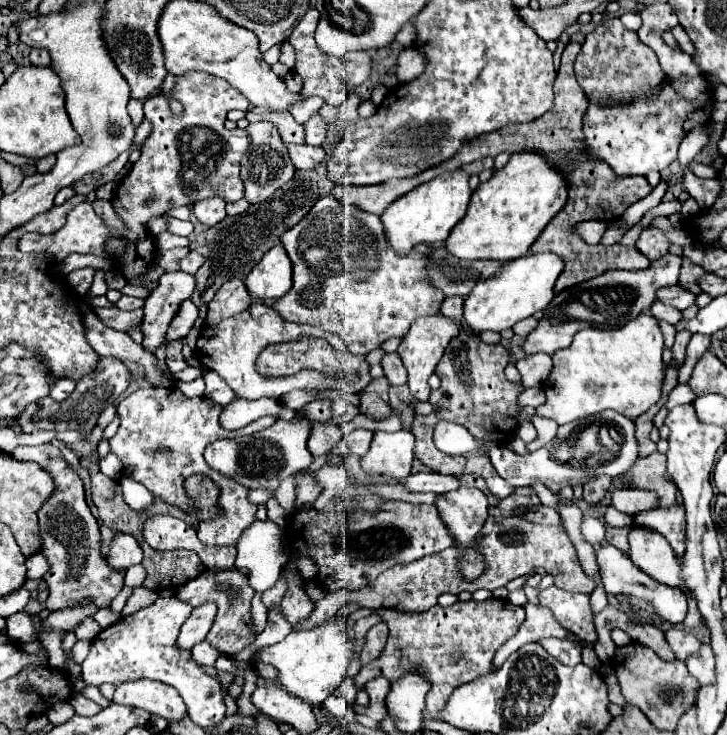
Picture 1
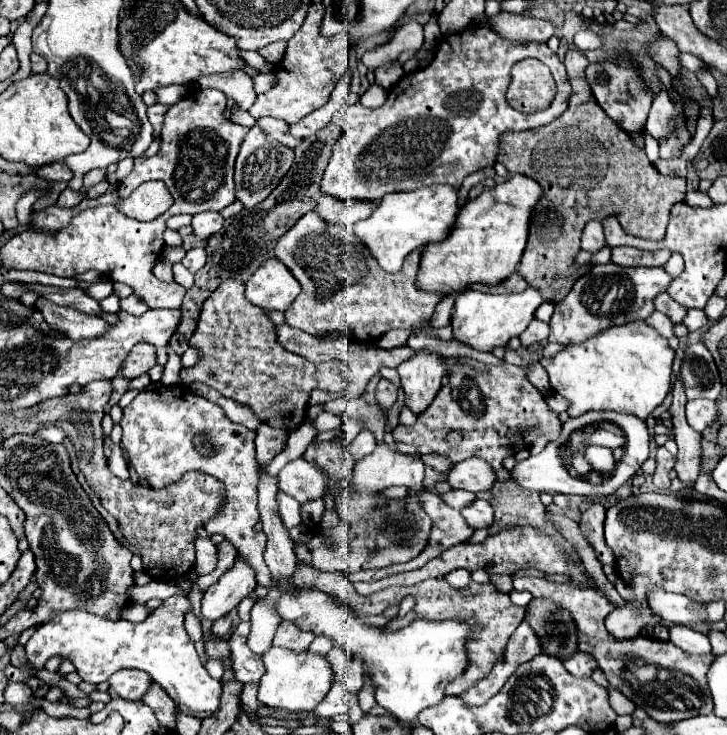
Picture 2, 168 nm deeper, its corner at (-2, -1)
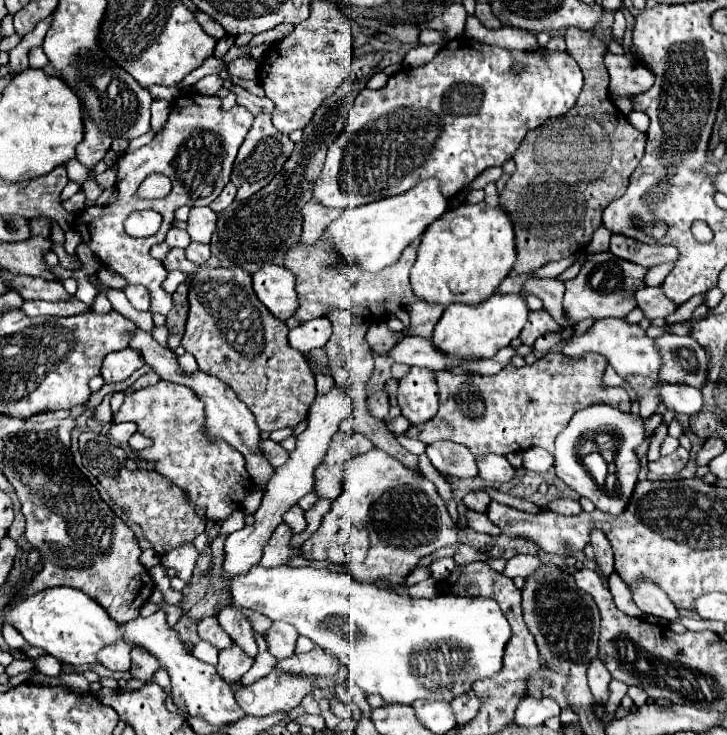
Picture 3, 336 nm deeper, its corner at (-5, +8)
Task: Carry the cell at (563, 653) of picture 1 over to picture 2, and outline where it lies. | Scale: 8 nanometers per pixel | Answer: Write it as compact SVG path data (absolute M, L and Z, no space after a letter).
M577 653L573 659L567 659L563 665L575 677L591 677L591 673L597 669L597 661L589 653Z

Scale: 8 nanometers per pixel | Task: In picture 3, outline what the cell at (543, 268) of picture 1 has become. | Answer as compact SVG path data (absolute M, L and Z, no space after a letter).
M494 292L488 300L466 306L466 304L450 304L446 306L440 322L434 328L432 342L436 348L448 352L456 360L470 360L470 358L490 358L500 348L508 346L524 328L528 320L528 306L520 294L500 294Z

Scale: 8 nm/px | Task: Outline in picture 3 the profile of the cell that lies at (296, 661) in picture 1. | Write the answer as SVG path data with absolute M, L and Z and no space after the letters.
M272 670L266 678L260 678L252 686L240 686L236 690L236 702L246 714L268 716L278 710L290 712L316 688L316 676L288 674Z

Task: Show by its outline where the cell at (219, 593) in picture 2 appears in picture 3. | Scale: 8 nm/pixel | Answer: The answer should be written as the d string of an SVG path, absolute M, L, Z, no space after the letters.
M334 386L324 396L316 396L316 400L312 402L312 406L308 410L308 428L300 436L296 436L296 440L298 440L296 450L290 454L290 460L284 466L280 466L274 472L272 480L268 482L264 500L262 500L260 508L254 512L256 522L226 538L226 560L224 560L224 568L222 568L224 580L232 580L232 576L236 576L236 574L248 574L248 570L252 570L252 566L260 564L264 546L272 538L278 524L282 524L282 514L290 506L294 506L304 494L314 490L314 468L322 462L332 436L338 432L340 422L344 422L350 416L350 412L352 412L352 398L348 396L346 390L340 390L338 386Z

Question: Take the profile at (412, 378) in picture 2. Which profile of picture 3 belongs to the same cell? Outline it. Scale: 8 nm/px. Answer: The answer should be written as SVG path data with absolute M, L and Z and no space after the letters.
M410 368L410 372L400 380L398 404L402 416L412 424L428 422L438 410L438 386L434 372L424 368Z

